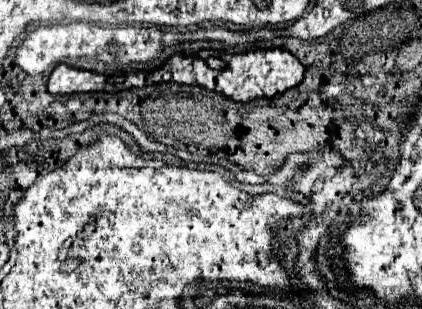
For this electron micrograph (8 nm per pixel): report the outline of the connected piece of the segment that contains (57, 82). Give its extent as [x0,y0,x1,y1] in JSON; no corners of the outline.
[47,64,103,94]

